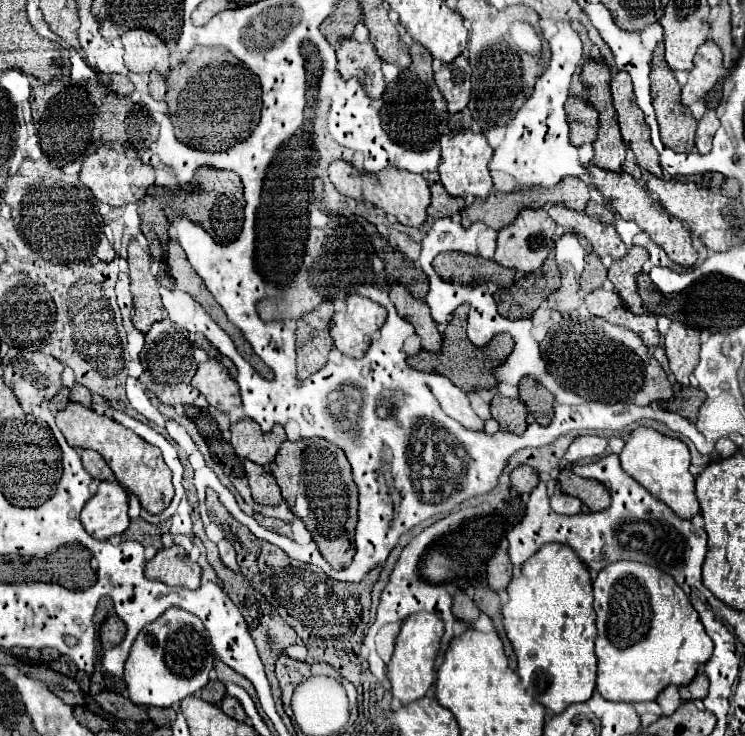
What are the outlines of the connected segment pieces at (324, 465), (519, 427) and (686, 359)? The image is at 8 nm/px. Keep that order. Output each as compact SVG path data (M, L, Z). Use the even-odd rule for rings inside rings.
M304 438L296 442L284 440L276 454L276 460L270 464L270 472L282 488L282 496L288 502L292 514L304 520L314 540L324 540L328 544L344 540L344 544L354 544L354 530L358 522L358 486L352 478L352 468L342 448L324 438Z
M494 394L492 398L492 418L500 424L502 430L522 434L528 426L526 422L526 406L520 398L504 398Z
M672 322L664 338L664 350L666 350L666 358L668 358L672 374L682 386L688 386L690 384L688 374L698 364L700 332L680 322Z

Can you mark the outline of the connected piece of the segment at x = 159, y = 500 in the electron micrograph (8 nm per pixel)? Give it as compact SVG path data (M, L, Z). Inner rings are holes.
M68 402L68 406L56 414L56 424L62 430L62 434L70 446L92 448L98 454L102 454L102 458L112 468L116 480L122 486L130 488L138 496L140 504L150 514L158 514L170 504L170 500L174 496L172 472L166 466L160 450L156 450L156 446L152 446L146 440L142 440L140 436L132 434L132 430L124 428L120 422L116 422L104 414L96 414L92 408L86 408L76 402Z

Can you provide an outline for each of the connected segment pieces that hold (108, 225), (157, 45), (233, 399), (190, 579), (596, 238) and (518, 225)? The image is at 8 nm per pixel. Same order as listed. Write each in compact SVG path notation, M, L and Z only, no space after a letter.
M99 202L97 206L99 208L99 214L104 220L104 234L106 234L113 249L114 243L119 242L120 252L122 237L126 231L128 237L130 237L130 242L131 239L135 237L141 245L144 245L144 247L148 246L147 239L142 236L141 219L136 204L128 203L116 208Z
M134 28L124 32L124 62L130 72L150 72L156 70L160 74L166 74L170 68L168 62L168 48L166 44L152 32Z
M206 360L198 366L192 386L206 396L210 406L230 412L232 406L240 406L240 392L236 380L228 374L228 370L218 360Z
M178 544L160 550L148 560L144 574L150 580L160 580L170 586L186 586L192 590L200 586L200 566L192 562Z
M566 210L566 218L562 218L562 220L564 220L562 222L564 228L568 232L584 236L592 244L592 248L598 256L612 256L612 258L626 256L628 250L612 224L604 224L596 218L590 218L590 216L586 216L582 212L574 212L574 210Z
M542 208L520 210L518 218L510 226L506 226L498 232L494 260L506 268L514 268L514 270L520 270L526 274L538 270L550 252L550 246L554 242L555 229L556 222L546 214L546 210L542 210Z

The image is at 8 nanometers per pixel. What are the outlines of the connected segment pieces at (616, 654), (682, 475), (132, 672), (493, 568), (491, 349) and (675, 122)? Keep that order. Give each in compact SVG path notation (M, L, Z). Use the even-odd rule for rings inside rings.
M618 560L604 566L594 580L594 610L596 610L596 690L612 702L648 702L668 684L688 684L696 672L698 664L708 662L712 656L712 640L704 632L700 616L688 602L688 596L678 588L674 578L660 568L650 564Z
M638 426L630 432L626 446L620 454L622 470L628 472L636 482L640 482L654 498L662 500L670 506L680 518L690 520L694 514L700 512L696 494L694 494L694 476L690 474L690 450L688 446L678 440L660 434L648 426Z
M172 606L156 622L150 622L140 630L138 638L134 640L134 644L130 648L130 656L126 660L126 666L124 666L124 680L126 680L130 700L134 704L168 708L172 704L178 704L182 698L196 694L200 688L204 688L212 666L214 666L214 652L212 652L210 640L206 636L204 622L184 608Z
M498 548L494 552L494 556L488 560L486 574L488 574L488 584L490 584L492 590L498 592L498 590L504 590L506 588L506 584L512 578L512 562L510 562L508 550Z
M462 304L456 308L452 322L444 330L444 340L442 340L442 350L440 352L428 352L420 350L418 354L408 358L408 364L420 372L436 372L444 374L450 378L456 386L460 386L464 392L472 392L478 388L494 388L494 378L492 378L492 368L500 364L514 348L514 340L510 334L498 334L494 336L484 348L474 346L466 338L466 316L468 316L468 306ZM498 360L498 362L496 362Z
M658 42L656 50L654 50L654 58L652 58L652 102L654 102L654 110L658 116L658 124L660 124L660 136L662 142L676 150L676 152L692 152L694 150L694 134L696 134L696 120L690 112L688 106L684 106L680 102L680 84L674 78L674 72L670 70L670 66L664 60L664 42Z

